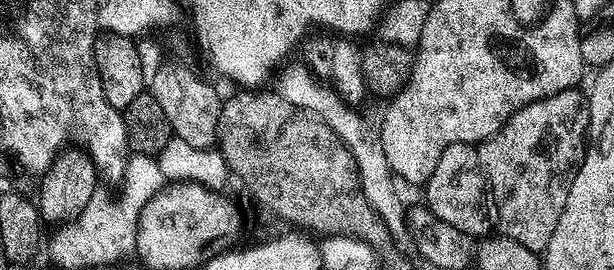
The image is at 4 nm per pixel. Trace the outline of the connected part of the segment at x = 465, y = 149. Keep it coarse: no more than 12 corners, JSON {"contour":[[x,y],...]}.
{"contour":[[574,88],[447,148],[424,205],[544,252],[585,159]]}

